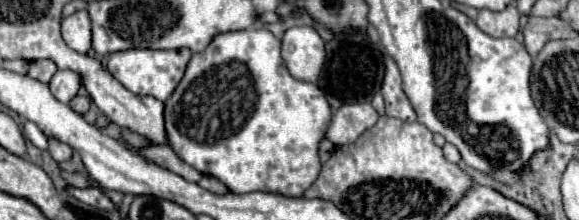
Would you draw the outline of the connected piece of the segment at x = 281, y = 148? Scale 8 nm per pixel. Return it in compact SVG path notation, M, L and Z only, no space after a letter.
M243 29L217 35L203 53L195 53L187 71L165 103L169 147L203 175L223 181L231 193L277 193L301 197L317 179L319 143L331 119L331 107L315 83L293 79L281 59L281 41L267 29Z

